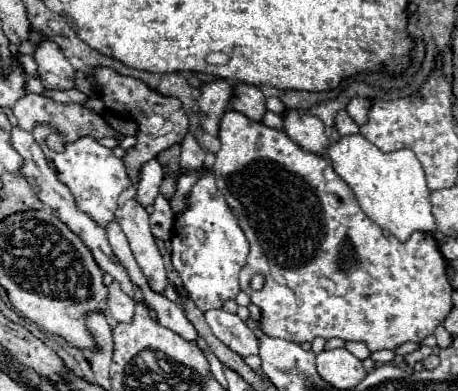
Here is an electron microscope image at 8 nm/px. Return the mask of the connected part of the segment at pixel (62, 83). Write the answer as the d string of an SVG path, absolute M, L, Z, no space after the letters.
M44 39L38 45L34 59L38 63L40 81L46 89L74 89L74 67L62 55L56 43Z

